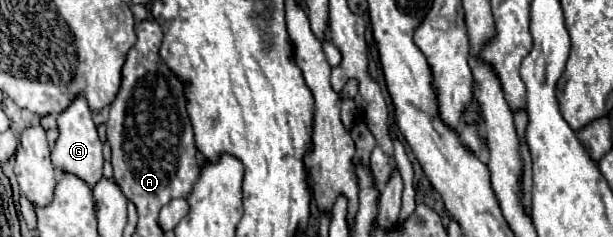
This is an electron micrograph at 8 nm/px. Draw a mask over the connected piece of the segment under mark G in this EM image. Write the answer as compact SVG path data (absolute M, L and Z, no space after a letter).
M77 97L63 113L57 115L59 123L59 139L51 151L51 161L59 173L71 173L83 179L89 187L95 187L95 183L103 177L103 155L99 141L97 127L91 119L91 111L87 107L87 101L83 97Z

